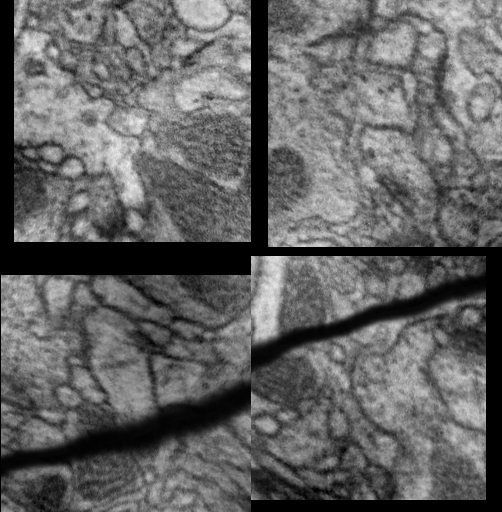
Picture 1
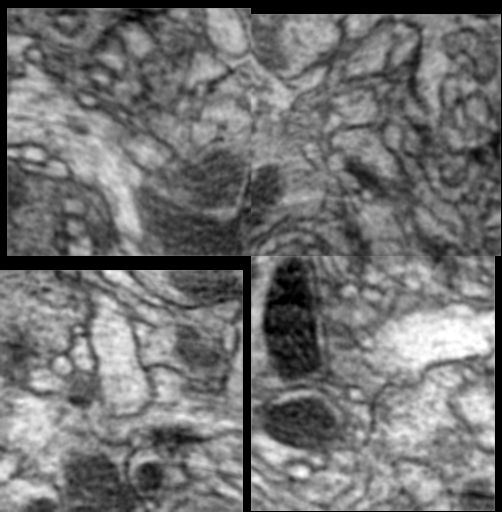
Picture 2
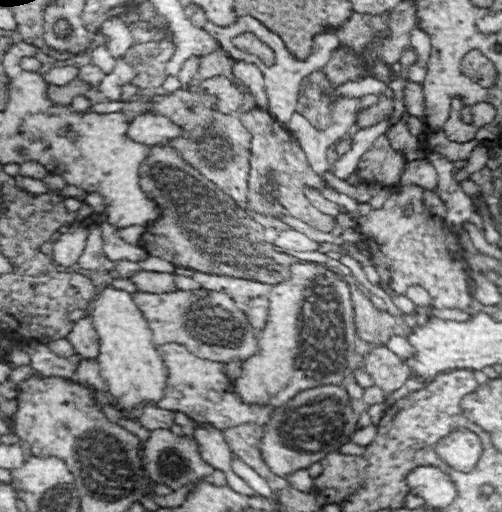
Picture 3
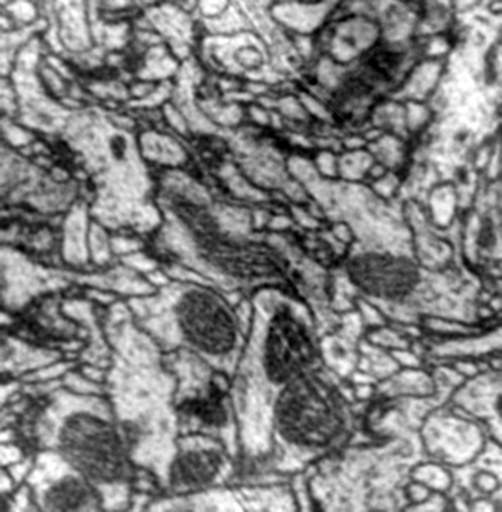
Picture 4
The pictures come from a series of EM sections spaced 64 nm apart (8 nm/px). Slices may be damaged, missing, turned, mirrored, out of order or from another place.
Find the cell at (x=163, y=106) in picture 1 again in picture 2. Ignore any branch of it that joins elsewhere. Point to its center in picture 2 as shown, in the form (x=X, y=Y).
(x=220, y=178)

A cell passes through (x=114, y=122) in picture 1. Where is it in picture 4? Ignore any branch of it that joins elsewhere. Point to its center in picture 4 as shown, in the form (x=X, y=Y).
(x=157, y=148)

